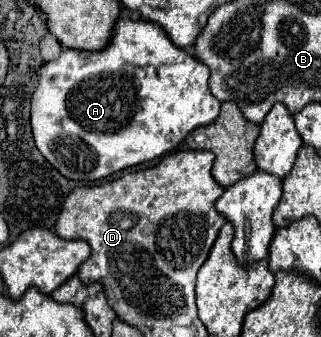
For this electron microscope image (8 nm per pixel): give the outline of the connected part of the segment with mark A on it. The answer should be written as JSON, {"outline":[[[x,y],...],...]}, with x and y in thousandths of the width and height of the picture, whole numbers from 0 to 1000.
{"outline":[[[371,50],[358,80],[352,80],[358,116],[346,116],[333,128],[327,145],[315,151],[240,151],[240,145],[196,145],[190,163],[171,181],[146,181],[121,199],[115,228],[121,246],[97,282],[97,395],[103,395],[103,418],[115,430],[115,442],[128,448],[128,460],[209,531],[234,531],[234,537],[315,537],[333,531],[340,519],[396,501],[396,496],[421,496],[458,478],[477,478],[489,466],[508,466],[514,454],[539,448],[601,383],[632,377],[645,365],[664,365],[664,353],[682,341],[682,318],[688,306],[657,282],[645,234],[651,234],[651,205],[620,187],[601,163],[576,157],[564,139],[545,139],[533,128],[533,116],[520,116],[520,98],[489,80],[470,62],[414,62],[414,56],[383,56]]]}

